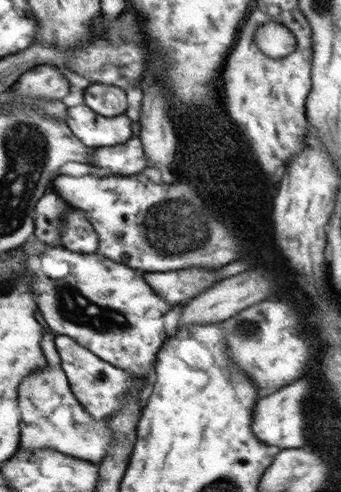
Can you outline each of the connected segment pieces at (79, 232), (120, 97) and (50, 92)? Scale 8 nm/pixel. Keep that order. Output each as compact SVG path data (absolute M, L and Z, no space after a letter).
M76 212L62 215L59 237L61 245L74 252L92 254L99 247L98 235L91 222Z
M91 82L85 89L84 104L106 118L120 116L127 111L127 93L120 87Z
M38 65L25 70L11 85L19 96L62 99L70 94L70 82L56 65Z

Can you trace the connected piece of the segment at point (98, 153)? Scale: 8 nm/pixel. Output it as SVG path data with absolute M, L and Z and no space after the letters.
M133 136L124 144L93 149L89 165L104 170L107 175L118 176L142 173L147 167L139 136Z

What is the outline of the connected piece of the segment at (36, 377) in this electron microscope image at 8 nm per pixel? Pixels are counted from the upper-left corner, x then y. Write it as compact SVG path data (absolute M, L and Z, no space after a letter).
M46 329L42 350L45 352L46 361L49 362L48 367L34 371L20 384L18 404L21 413L21 440L18 449L33 451L47 448L95 465L102 464L112 454L111 444L113 446L116 443L112 420L108 418L94 420L76 400L61 367L55 338L56 334Z

